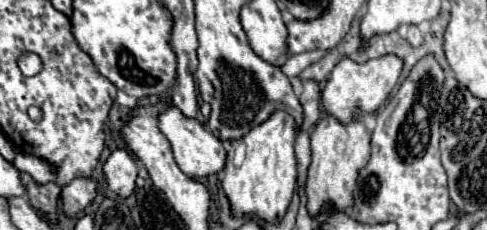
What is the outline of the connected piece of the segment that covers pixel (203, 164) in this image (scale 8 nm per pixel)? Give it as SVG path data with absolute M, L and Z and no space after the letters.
M170 106L168 110L164 110L160 114L160 132L168 138L176 164L180 166L180 170L190 176L190 178L208 178L212 174L218 174L224 168L226 162L226 150L222 146L222 142L208 132L198 120L188 120L186 116L182 116L182 112L174 106Z

